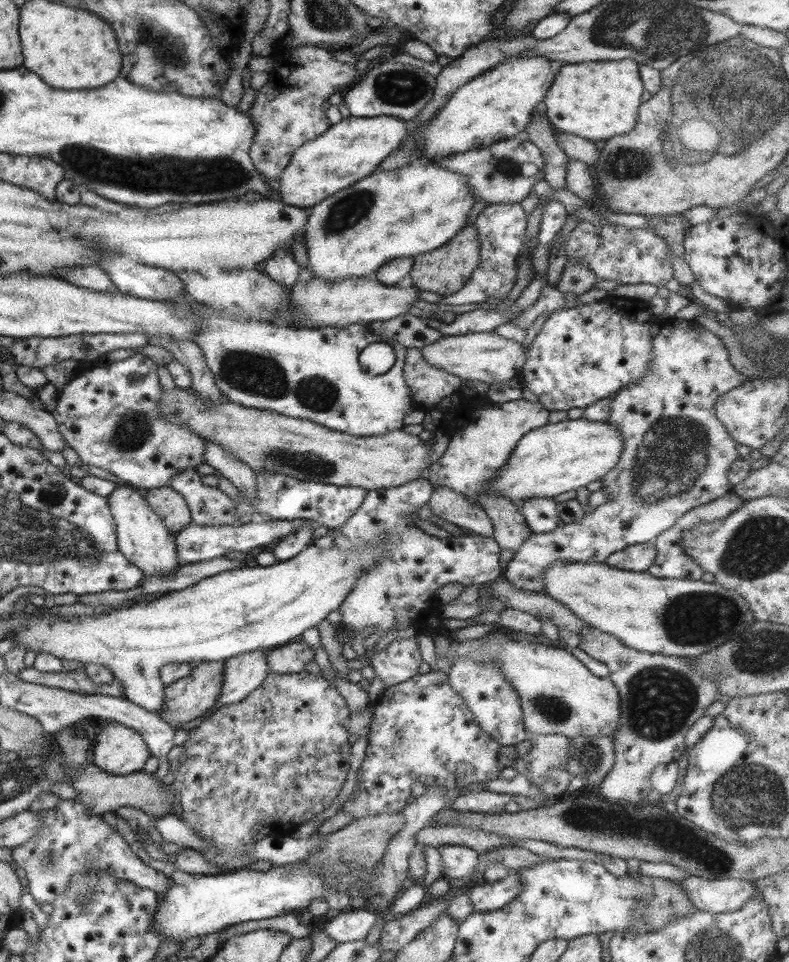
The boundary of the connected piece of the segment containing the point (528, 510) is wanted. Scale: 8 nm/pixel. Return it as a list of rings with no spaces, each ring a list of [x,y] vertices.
[[[527,498],[520,508],[527,528],[533,533],[553,532],[558,520],[555,506],[552,498]]]

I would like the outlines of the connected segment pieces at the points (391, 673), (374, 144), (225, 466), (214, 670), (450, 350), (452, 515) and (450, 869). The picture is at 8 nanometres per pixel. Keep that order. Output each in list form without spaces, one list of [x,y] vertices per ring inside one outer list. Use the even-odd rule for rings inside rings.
[[[415,636],[393,640],[385,649],[368,655],[374,676],[380,678],[385,687],[405,682],[417,674],[417,667],[422,661]]]
[[[374,116],[369,118],[343,117],[315,139],[303,143],[292,154],[279,181],[280,201],[289,206],[312,207],[315,203],[351,186],[377,170],[378,164],[399,149],[407,137],[406,121],[397,117]]]
[[[208,440],[202,441],[204,463],[229,480],[243,498],[251,503],[252,496],[255,495],[255,473],[232,454],[227,453],[222,446]]]
[[[223,661],[199,662],[185,678],[180,678],[171,684],[164,685],[160,717],[167,726],[176,730],[180,724],[189,722],[193,718],[199,718],[215,704],[222,683],[222,666]]]
[[[492,330],[489,332],[470,332],[463,336],[444,336],[431,344],[420,348],[422,359],[431,367],[447,371],[447,374],[454,374],[462,382],[466,380],[477,380],[477,382],[491,383],[512,383],[515,374],[519,374],[526,359],[526,348],[521,348],[519,342],[513,342],[501,338]]]
[[[432,486],[432,490],[427,504],[433,515],[471,534],[492,538],[493,526],[481,508],[469,504],[467,498],[445,486]]]
[[[441,845],[437,849],[441,859],[442,877],[465,878],[474,871],[477,851],[457,845]]]

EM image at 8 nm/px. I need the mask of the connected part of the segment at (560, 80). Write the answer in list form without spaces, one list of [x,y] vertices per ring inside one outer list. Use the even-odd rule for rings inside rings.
[[[630,59],[619,61],[562,64],[559,73],[544,94],[540,108],[549,124],[560,133],[587,141],[607,141],[631,132],[638,117],[643,85],[638,64]]]

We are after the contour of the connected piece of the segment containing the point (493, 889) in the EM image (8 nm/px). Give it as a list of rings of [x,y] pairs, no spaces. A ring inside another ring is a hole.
[[[509,871],[503,880],[473,885],[468,889],[473,913],[491,913],[503,908],[520,891],[518,871]]]

